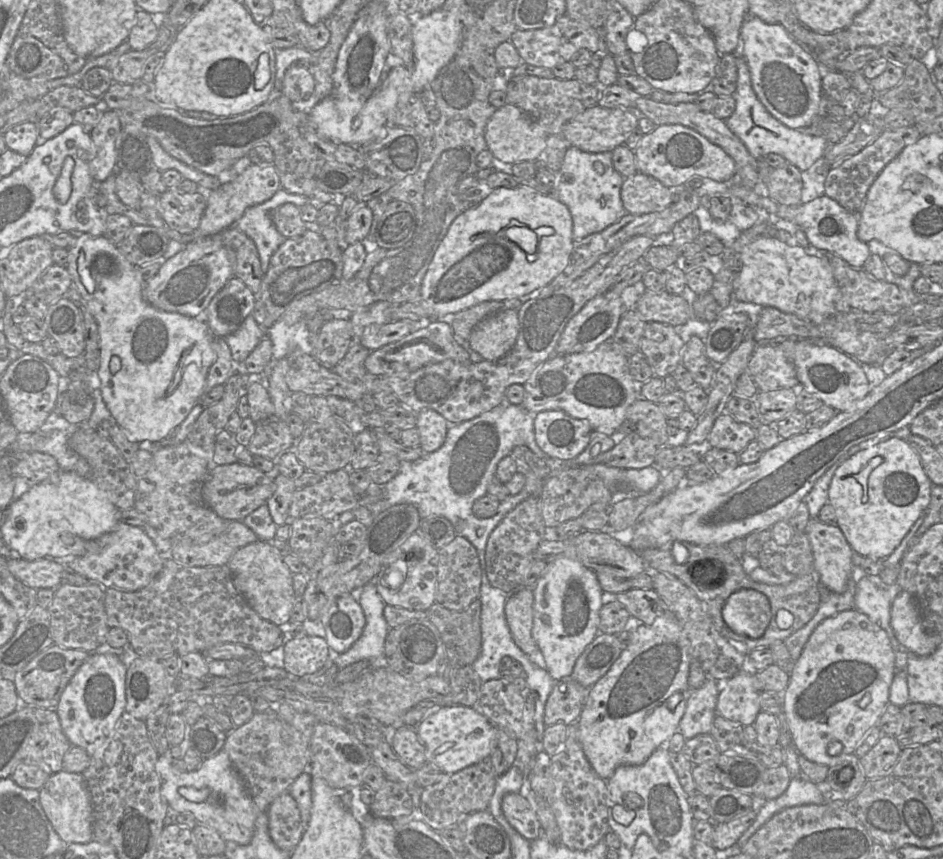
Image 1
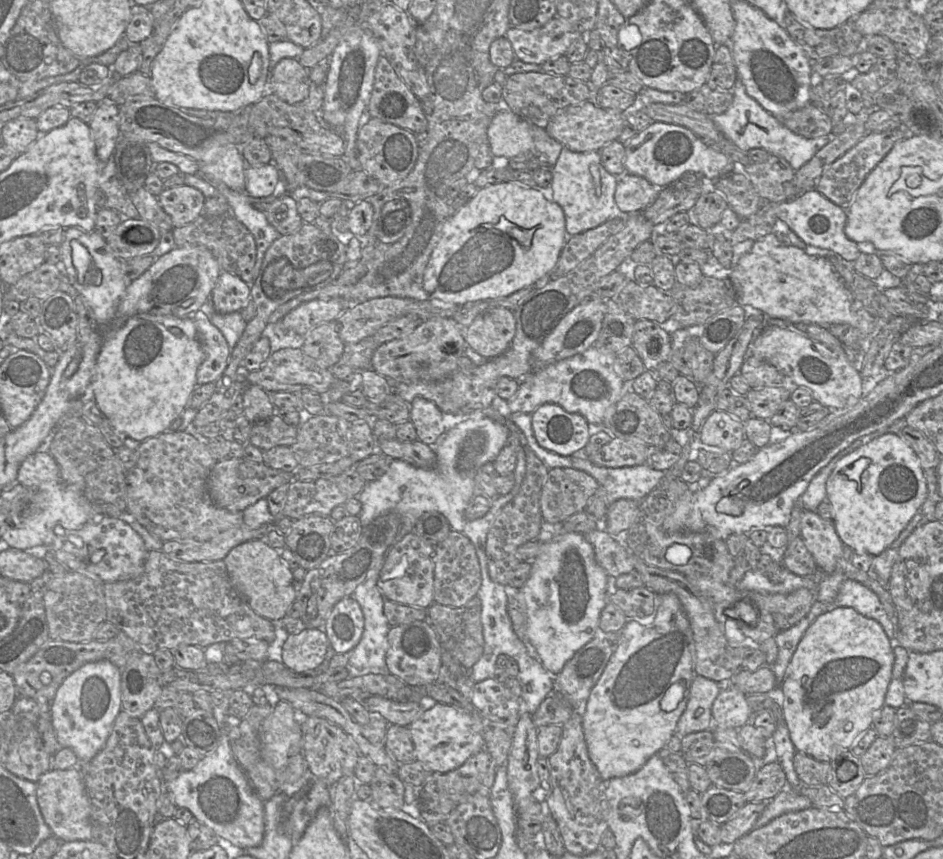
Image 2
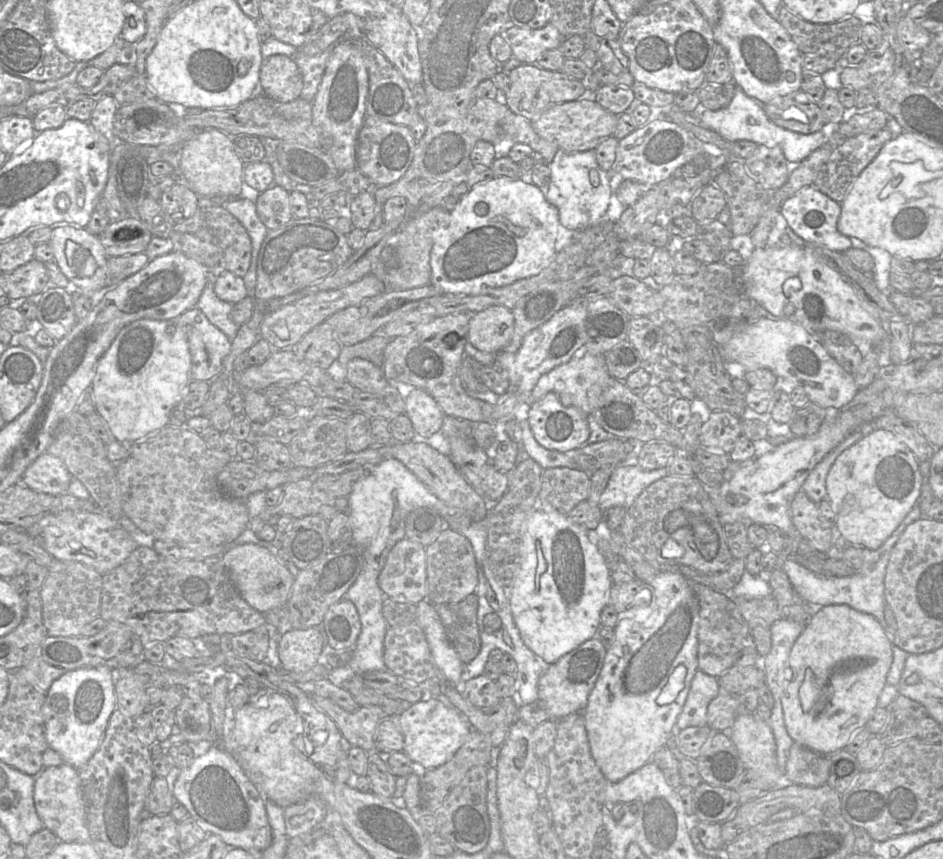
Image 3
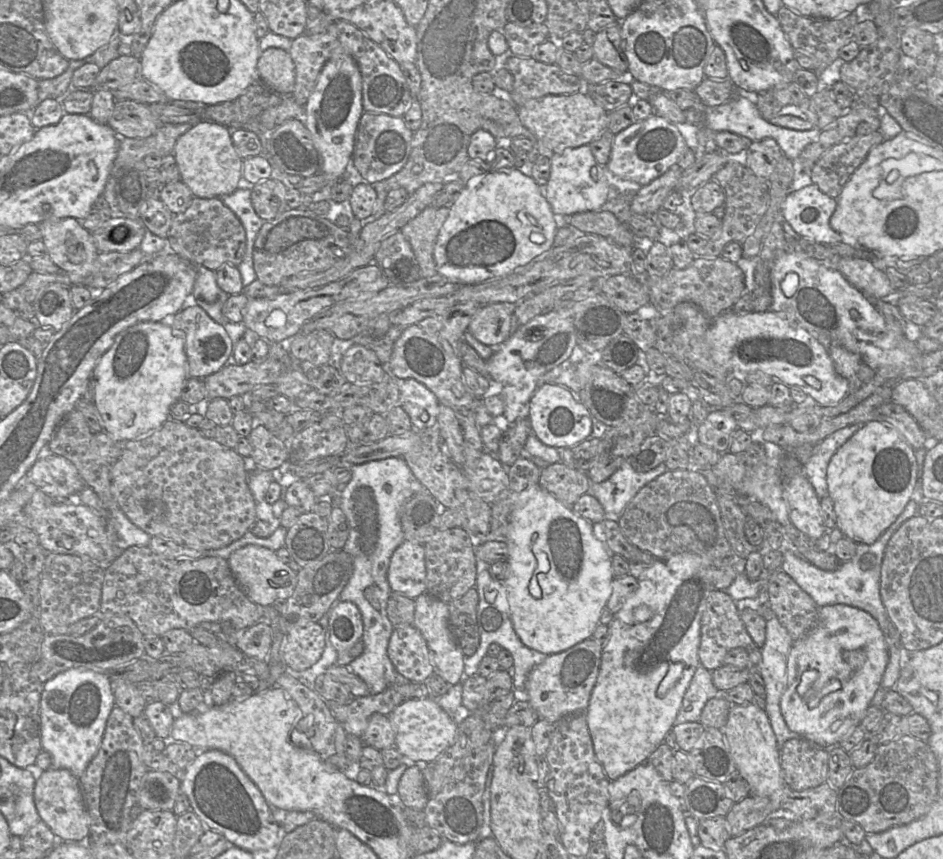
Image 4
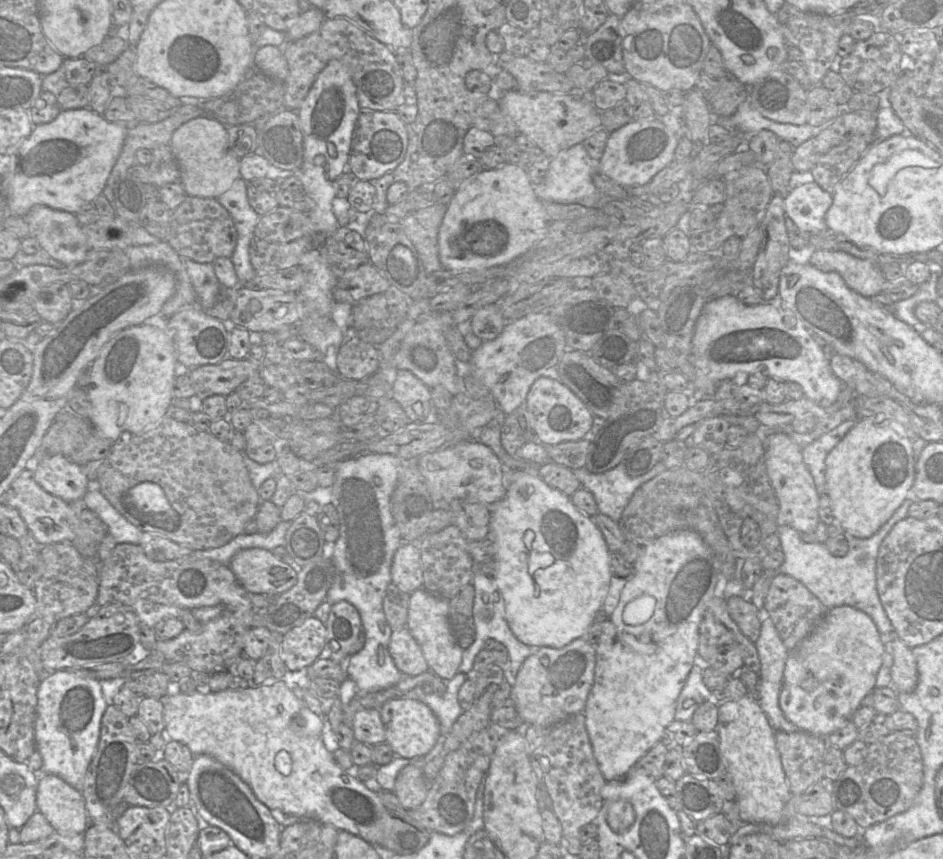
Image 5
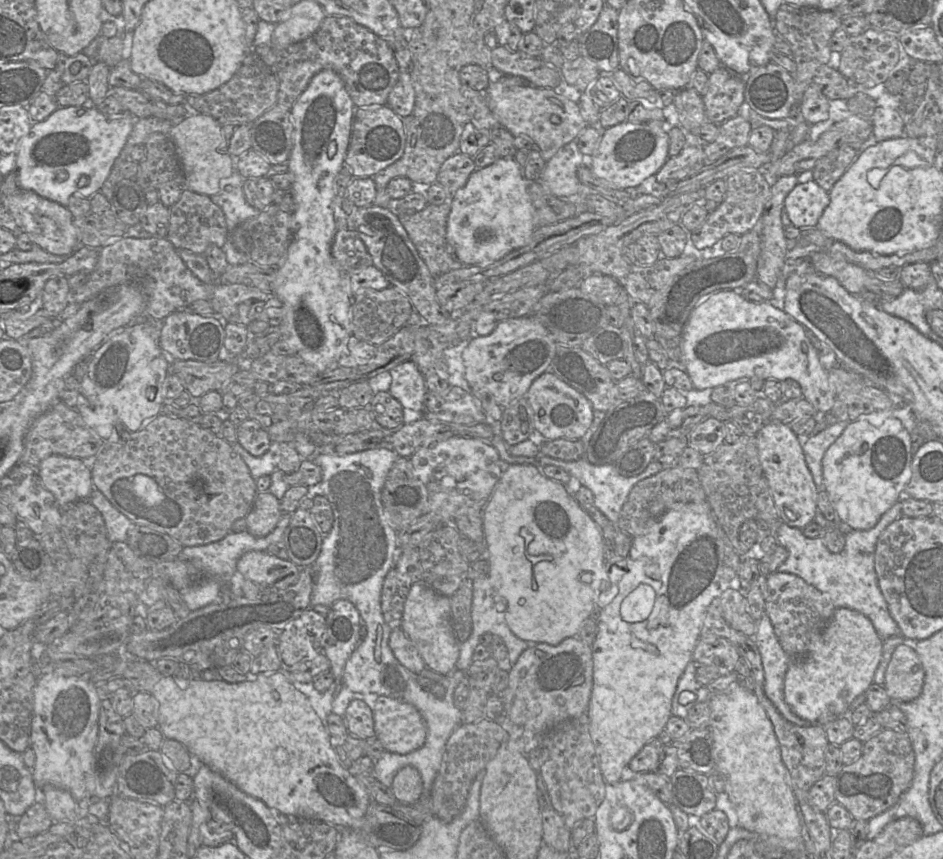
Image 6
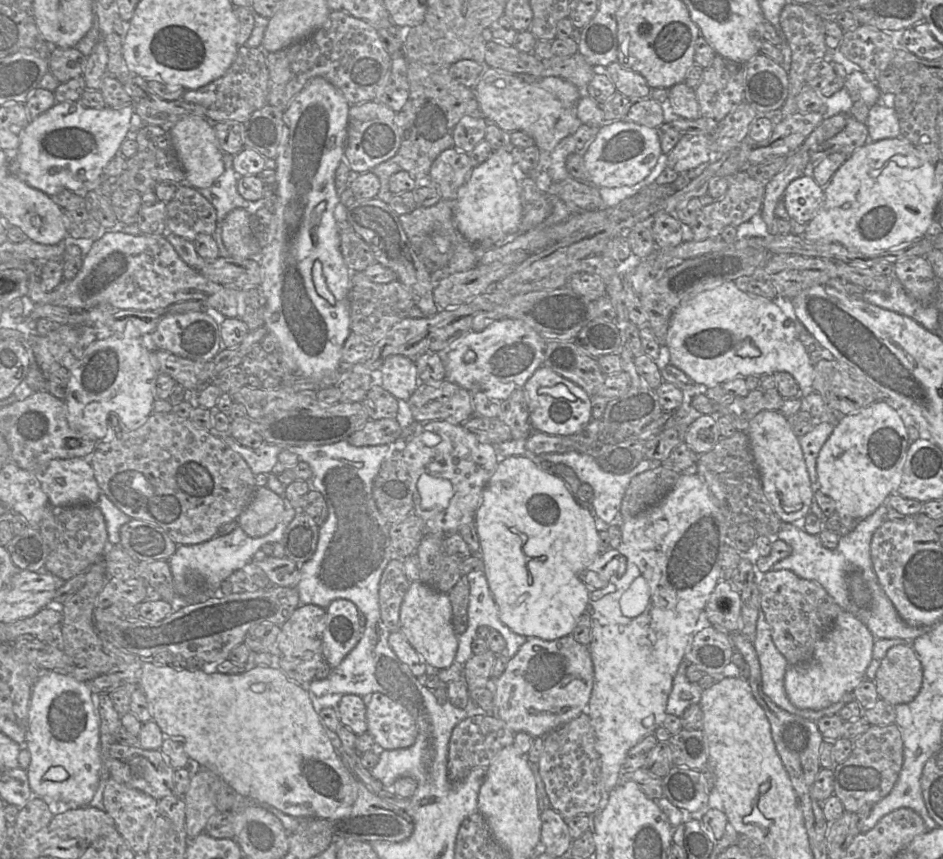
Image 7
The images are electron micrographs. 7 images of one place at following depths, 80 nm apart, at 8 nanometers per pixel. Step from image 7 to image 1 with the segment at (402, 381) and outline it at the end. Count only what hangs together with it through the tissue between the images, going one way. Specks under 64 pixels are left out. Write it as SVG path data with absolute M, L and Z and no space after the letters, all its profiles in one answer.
M423 409L416 414L416 417L416 429L420 437L420 447L424 453L438 450L446 440L448 429L456 425L432 409Z

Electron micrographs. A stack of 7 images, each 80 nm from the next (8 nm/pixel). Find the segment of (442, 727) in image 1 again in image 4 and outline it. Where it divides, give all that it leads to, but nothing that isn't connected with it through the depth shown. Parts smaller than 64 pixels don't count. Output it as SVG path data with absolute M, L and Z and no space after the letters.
M407 699L388 715L395 732L394 747L411 761L430 763L435 760L454 741L457 724L434 701L428 699Z

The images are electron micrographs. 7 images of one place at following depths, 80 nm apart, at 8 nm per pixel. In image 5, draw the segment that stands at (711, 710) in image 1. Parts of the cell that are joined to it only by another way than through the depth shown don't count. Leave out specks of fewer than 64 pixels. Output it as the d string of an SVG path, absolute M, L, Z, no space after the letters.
M694 664L679 694L676 705L675 719L691 721L696 709L707 701L713 700L712 690L703 682L704 669Z

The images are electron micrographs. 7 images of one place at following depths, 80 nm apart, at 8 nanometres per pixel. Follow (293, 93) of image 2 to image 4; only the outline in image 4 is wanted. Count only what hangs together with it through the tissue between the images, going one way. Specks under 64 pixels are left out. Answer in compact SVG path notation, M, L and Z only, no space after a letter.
M268 48L261 52L257 64L260 80L281 96L291 96L295 87L295 64L289 52Z

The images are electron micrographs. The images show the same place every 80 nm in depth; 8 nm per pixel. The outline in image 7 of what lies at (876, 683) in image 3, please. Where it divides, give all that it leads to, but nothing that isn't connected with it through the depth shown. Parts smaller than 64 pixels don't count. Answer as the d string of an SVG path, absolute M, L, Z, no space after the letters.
M841 610L833 625L816 643L811 658L801 664L789 665L784 688L790 702L800 709L821 710L837 703L865 679L872 659L875 637L866 624L852 613Z

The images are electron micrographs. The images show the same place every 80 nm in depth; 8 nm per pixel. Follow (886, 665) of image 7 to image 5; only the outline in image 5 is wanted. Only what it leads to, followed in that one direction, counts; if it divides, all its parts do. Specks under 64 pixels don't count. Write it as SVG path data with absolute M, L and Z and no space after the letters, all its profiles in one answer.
M897 633L882 634L893 644L893 665L891 668L891 686L902 693L912 693L918 682L916 659L911 648L905 645Z

